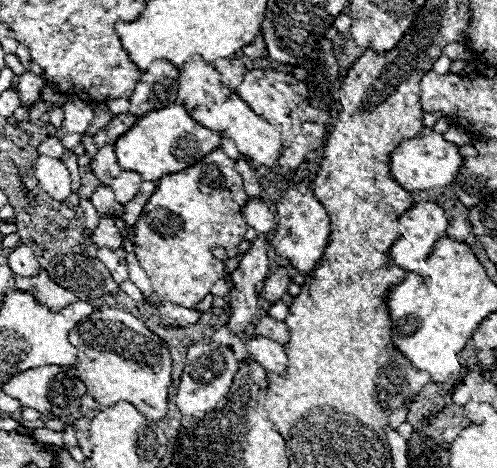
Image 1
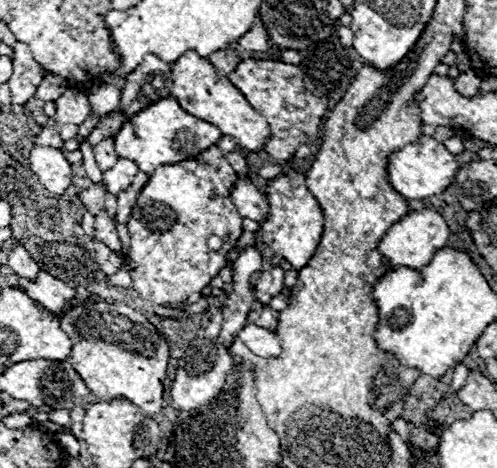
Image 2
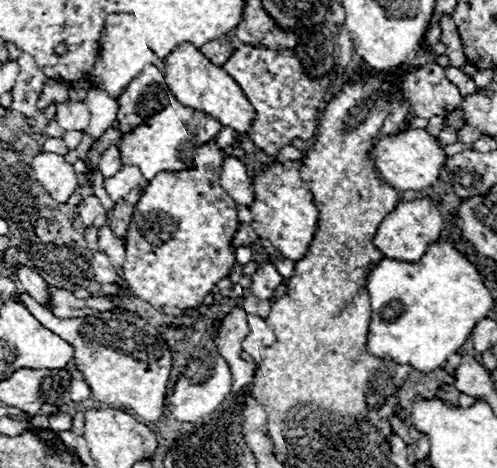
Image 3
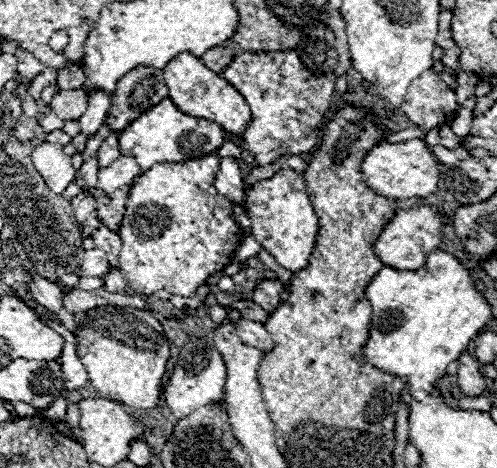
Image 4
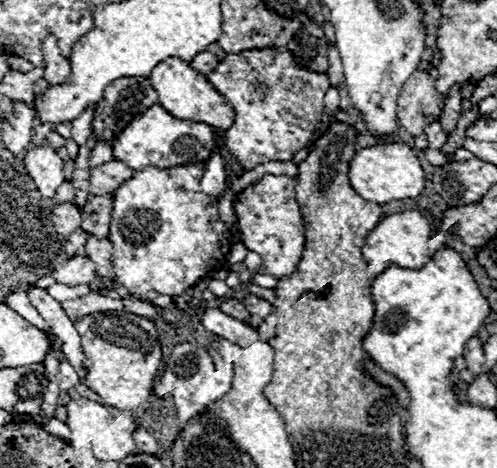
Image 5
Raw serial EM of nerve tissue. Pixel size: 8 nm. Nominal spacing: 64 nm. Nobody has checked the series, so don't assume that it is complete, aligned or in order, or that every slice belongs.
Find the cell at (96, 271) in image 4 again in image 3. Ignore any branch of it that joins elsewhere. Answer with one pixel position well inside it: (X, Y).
(106, 273)

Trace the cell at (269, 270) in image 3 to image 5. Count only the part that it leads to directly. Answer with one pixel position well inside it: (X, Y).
(259, 308)

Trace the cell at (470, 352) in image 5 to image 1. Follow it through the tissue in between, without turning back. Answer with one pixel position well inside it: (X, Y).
(477, 389)

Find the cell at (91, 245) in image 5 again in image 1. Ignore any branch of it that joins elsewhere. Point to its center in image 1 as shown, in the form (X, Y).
(107, 236)

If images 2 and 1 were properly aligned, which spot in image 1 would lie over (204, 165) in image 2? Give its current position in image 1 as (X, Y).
(208, 173)

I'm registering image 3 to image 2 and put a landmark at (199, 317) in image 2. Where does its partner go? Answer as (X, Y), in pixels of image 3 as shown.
(202, 326)

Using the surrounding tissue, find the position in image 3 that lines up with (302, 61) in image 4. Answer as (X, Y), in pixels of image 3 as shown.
(299, 52)

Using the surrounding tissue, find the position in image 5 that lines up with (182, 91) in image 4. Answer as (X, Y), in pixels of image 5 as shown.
(174, 95)

